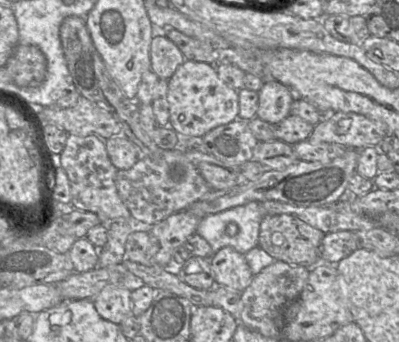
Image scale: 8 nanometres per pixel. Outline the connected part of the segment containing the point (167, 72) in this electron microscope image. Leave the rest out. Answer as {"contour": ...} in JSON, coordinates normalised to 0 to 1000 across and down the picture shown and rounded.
{"contour":[[[406,102],[383,105],[376,129],[376,202],[401,231],[424,231],[464,175],[431,120]]]}

